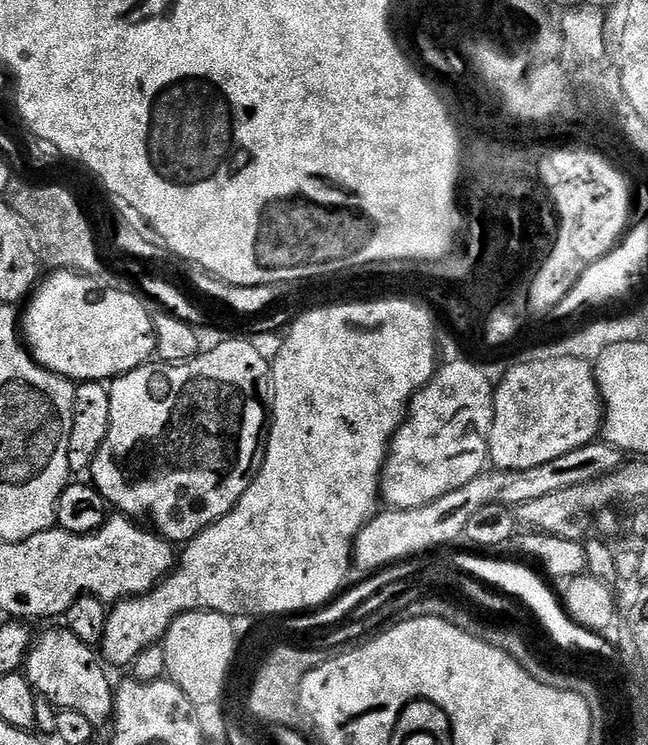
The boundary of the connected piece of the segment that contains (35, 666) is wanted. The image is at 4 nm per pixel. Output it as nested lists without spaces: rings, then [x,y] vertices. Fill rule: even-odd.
[[[59,627],[37,637],[27,655],[24,674],[31,682],[33,691],[56,705],[54,707],[57,709],[75,710],[85,715],[93,728],[105,727],[112,717],[115,700],[113,683],[106,674],[107,667],[91,645],[82,643],[67,627]]]

